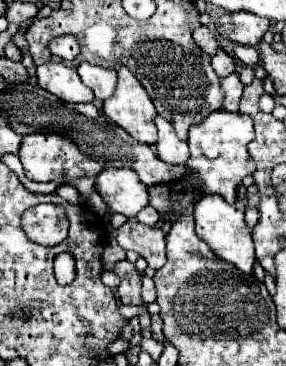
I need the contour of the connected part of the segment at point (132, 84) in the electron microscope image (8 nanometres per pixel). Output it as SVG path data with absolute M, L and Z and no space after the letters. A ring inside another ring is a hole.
M119 68L117 90L103 102L103 112L137 142L147 146L157 142L157 128L153 124L157 116L155 106L129 68Z

